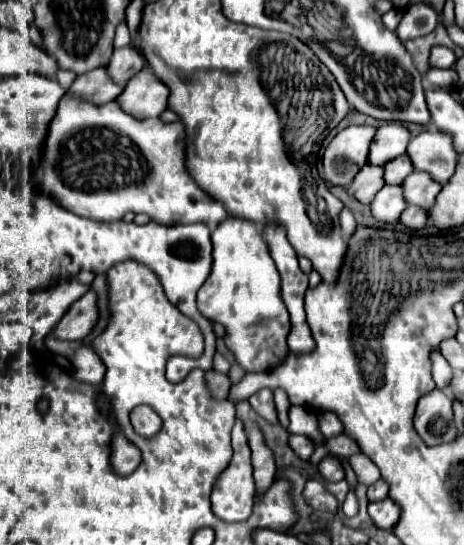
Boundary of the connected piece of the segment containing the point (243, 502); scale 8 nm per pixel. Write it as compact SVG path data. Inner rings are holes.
M236 418L236 424L232 428L232 448L234 448L232 462L230 462L228 470L222 472L218 484L214 486L214 492L212 492L212 510L224 522L242 522L252 514L256 486L254 486L254 478L252 478L248 436L246 436L246 430L244 430L244 424L242 424L240 418Z

